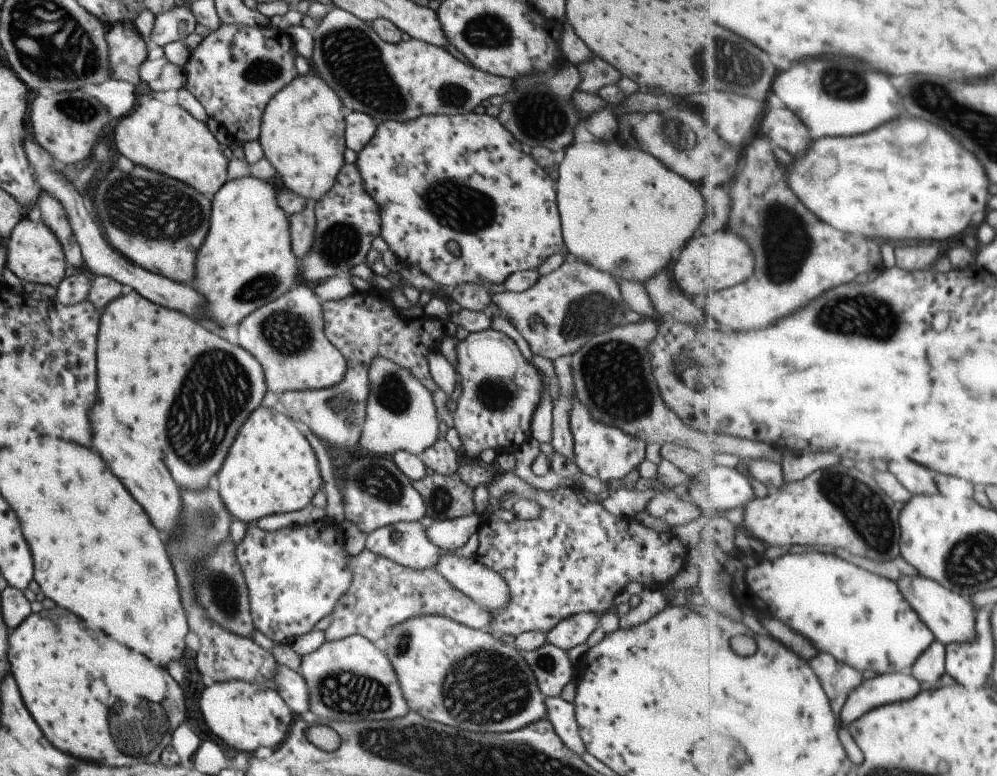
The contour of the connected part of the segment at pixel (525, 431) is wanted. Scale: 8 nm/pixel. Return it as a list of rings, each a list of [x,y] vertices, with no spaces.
[[[491,327],[469,333],[463,341],[456,343],[455,350],[456,371],[461,376],[461,393],[452,417],[465,454],[477,458],[487,448],[499,453],[518,449],[531,438],[531,417],[546,388],[542,374],[522,355],[510,336]]]

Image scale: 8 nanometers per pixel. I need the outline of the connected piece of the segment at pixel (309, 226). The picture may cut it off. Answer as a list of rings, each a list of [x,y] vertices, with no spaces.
[[[306,198],[300,213],[288,216],[290,228],[290,245],[297,259],[305,257],[310,251],[315,231],[315,217],[313,206],[315,199]]]

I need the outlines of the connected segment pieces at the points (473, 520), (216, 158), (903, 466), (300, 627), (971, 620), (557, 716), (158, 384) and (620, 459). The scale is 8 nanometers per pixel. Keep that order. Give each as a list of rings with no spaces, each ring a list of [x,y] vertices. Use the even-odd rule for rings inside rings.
[[[465,515],[454,519],[437,521],[424,528],[427,538],[439,548],[446,551],[455,550],[467,542],[467,539],[478,532],[481,519],[477,515]]]
[[[149,95],[144,96],[138,103],[137,108],[128,112],[117,122],[113,130],[113,142],[119,154],[123,154],[134,165],[154,170],[174,178],[176,181],[185,183],[194,188],[202,195],[215,194],[227,178],[227,163],[229,160],[219,150],[221,135],[212,133],[202,121],[191,117],[180,105],[164,104],[152,99]]]
[[[896,460],[887,463],[888,471],[895,476],[912,495],[934,495],[937,492],[933,474],[929,468],[911,462],[911,460]]]
[[[327,517],[306,526],[294,525],[291,528],[285,527],[273,532],[263,531],[256,527],[255,524],[248,525],[245,537],[235,548],[234,555],[246,584],[248,592],[248,607],[254,628],[261,632],[261,634],[264,634],[269,640],[282,645],[289,645],[295,638],[297,638],[297,636],[309,632],[311,628],[323,618],[323,616],[329,615],[334,609],[338,599],[344,596],[352,581],[352,572],[348,567],[348,559],[351,559],[352,556],[345,551],[342,529],[340,528],[339,523],[337,524],[335,521],[328,519]]]
[[[904,576],[897,580],[898,587],[913,608],[921,612],[921,618],[934,632],[936,641],[942,642],[945,646],[953,643],[970,643],[976,640],[976,613],[977,607],[967,597],[961,596],[933,579],[917,576]]]
[[[557,696],[545,697],[544,707],[545,717],[551,723],[554,733],[571,752],[581,756],[586,748],[579,736],[573,705]]]
[[[133,290],[108,302],[101,312],[96,336],[97,398],[131,428],[131,436],[161,454],[183,491],[204,491],[209,486],[239,426],[267,390],[262,366],[244,348],[211,334],[179,312],[151,304]]]
[[[575,388],[570,396],[568,425],[572,436],[574,464],[580,472],[591,478],[604,482],[618,480],[644,460],[646,444],[620,428],[593,418],[589,409],[577,398]]]

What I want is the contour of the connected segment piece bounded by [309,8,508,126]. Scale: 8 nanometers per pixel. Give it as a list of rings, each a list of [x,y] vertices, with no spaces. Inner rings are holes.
[[[331,8],[315,23],[315,31],[311,36],[311,68],[339,96],[343,106],[365,113],[374,120],[376,126],[383,121],[407,122],[421,115],[451,116],[470,113],[485,98],[503,95],[507,90],[508,80],[487,74],[473,66],[465,66],[462,58],[443,47],[417,39],[401,40],[395,44],[385,42],[369,23],[360,21],[343,9]]]

